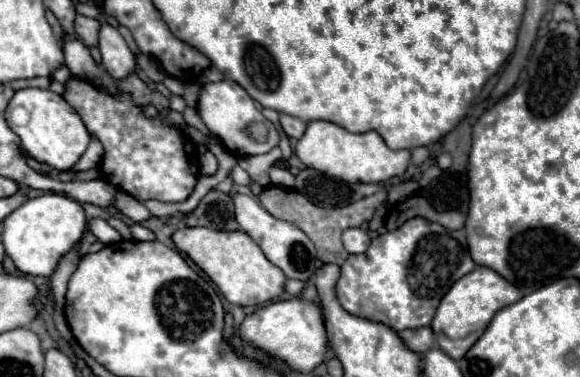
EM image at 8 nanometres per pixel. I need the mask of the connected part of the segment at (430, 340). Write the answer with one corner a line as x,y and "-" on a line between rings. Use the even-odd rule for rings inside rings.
428,326
416,330
402,330
398,336
406,344
406,348
410,348
416,354
424,354
434,346
434,332

